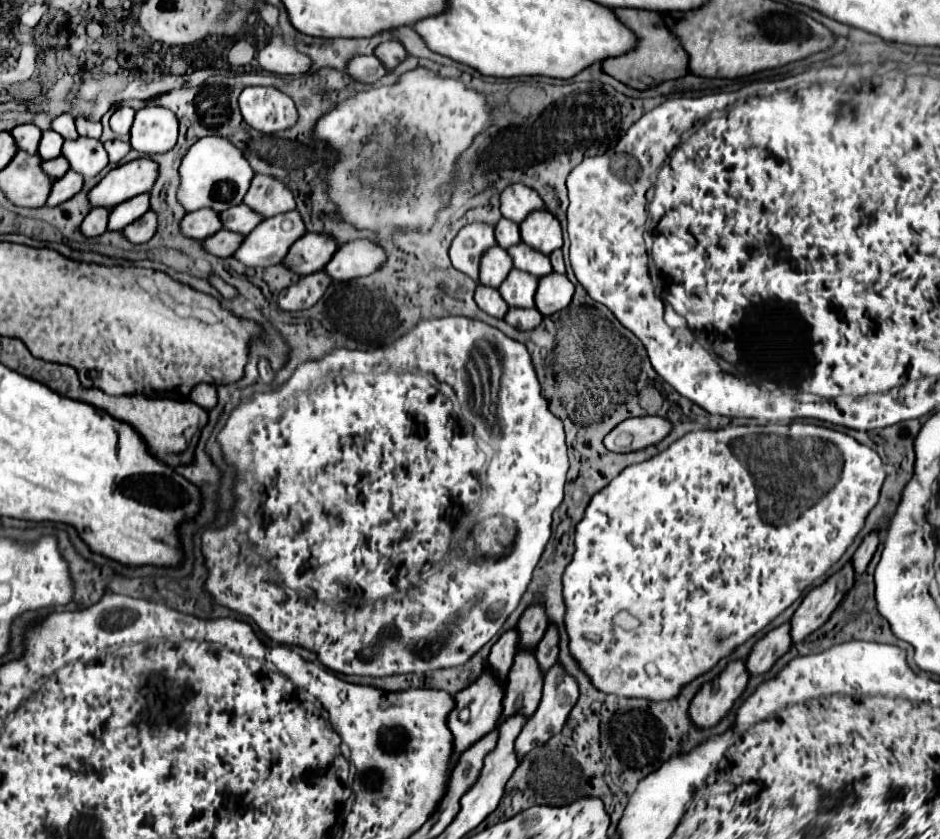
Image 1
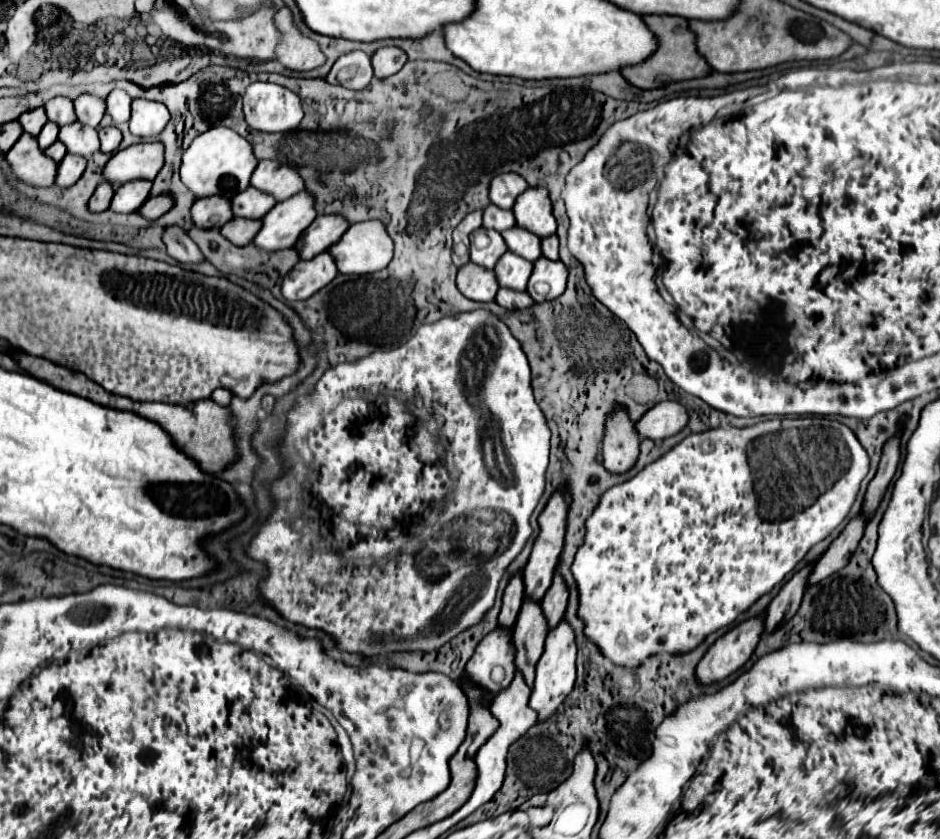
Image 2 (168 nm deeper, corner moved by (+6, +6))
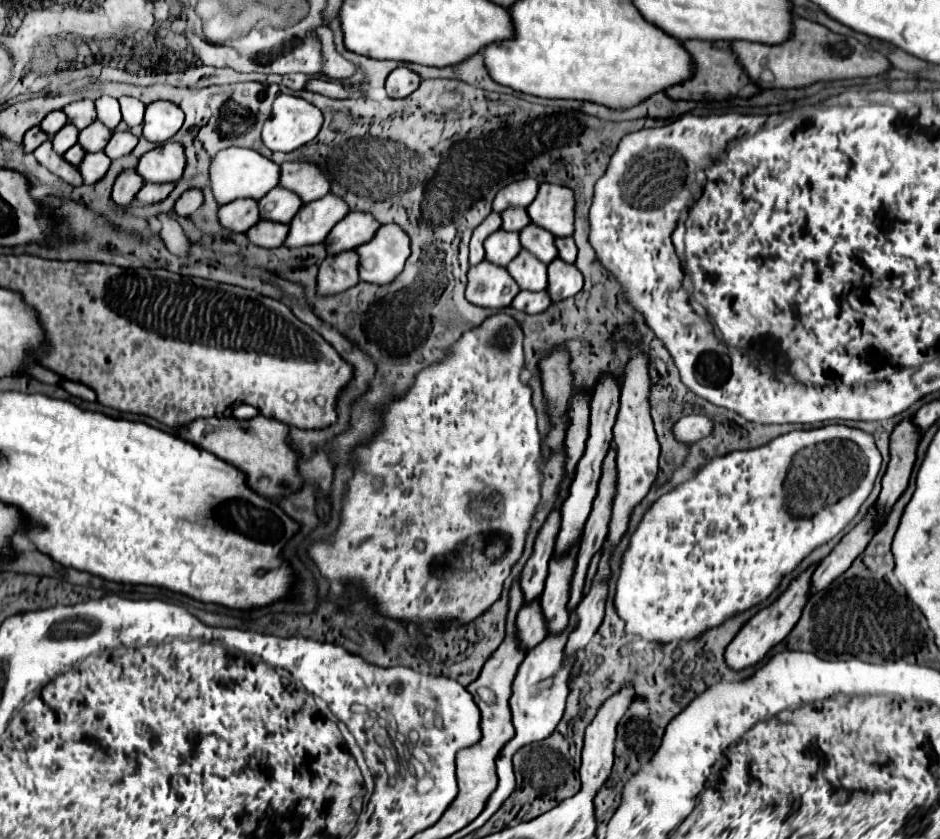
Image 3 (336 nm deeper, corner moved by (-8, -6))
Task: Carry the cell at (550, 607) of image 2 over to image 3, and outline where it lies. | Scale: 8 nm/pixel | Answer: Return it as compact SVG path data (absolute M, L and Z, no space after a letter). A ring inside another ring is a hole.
M611 446L605 460L603 460L597 496L593 500L591 514L589 514L585 528L583 528L583 538L581 538L579 556L577 556L577 568L575 568L573 582L571 582L571 600L567 604L569 610L573 610L579 604L579 600L583 598L581 590L585 584L587 566L589 566L593 554L601 550L601 546L607 538L607 532L609 532L611 506L613 506L613 498L615 498L615 474L617 474L615 458L617 458L617 452L615 452L615 446Z

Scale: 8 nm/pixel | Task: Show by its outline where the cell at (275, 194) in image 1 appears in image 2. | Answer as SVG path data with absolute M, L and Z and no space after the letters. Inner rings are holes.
M263 160L251 176L251 186L271 194L277 202L283 202L303 190L303 180L291 168L279 166L275 160Z

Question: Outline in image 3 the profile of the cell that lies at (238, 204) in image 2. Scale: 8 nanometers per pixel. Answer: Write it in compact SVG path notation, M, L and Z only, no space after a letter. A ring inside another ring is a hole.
M283 186L273 188L271 192L267 192L267 196L263 196L259 200L259 210L261 210L261 218L263 220L273 220L273 222L287 222L299 212L299 208L303 206L303 200L295 194L289 192Z

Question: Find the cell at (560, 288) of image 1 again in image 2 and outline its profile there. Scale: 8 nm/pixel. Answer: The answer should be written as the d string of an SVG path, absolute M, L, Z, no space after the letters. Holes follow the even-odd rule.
M537 260L533 274L529 278L529 286L527 286L527 294L535 300L535 302L547 302L547 300L555 300L565 292L567 286L567 268L561 260L553 262L553 260Z

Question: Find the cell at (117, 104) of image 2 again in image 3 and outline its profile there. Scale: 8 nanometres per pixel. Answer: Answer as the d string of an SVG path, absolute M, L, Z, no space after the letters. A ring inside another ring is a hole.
M121 96L119 98L119 104L121 104L121 114L123 114L123 120L129 124L129 126L137 126L143 122L143 112L145 112L145 104L137 98L131 98L131 96Z

